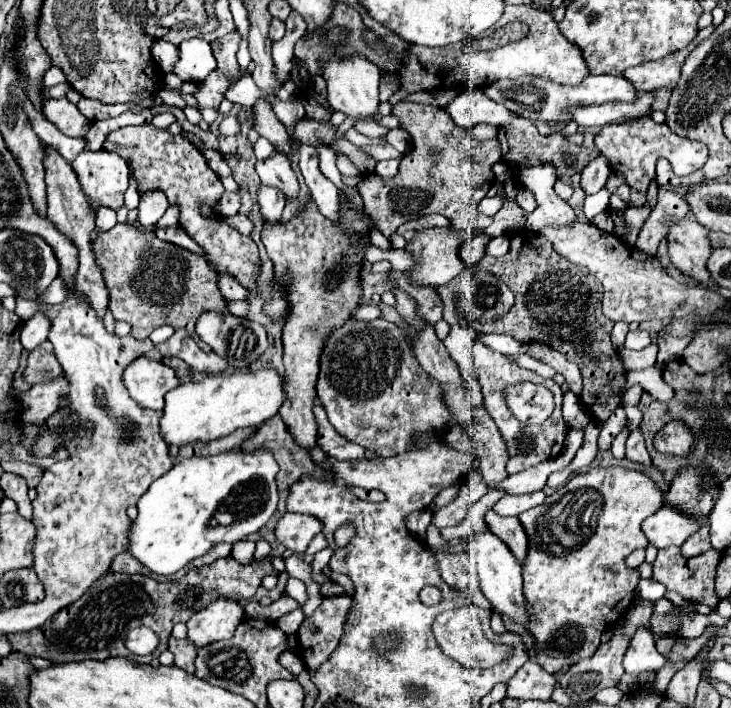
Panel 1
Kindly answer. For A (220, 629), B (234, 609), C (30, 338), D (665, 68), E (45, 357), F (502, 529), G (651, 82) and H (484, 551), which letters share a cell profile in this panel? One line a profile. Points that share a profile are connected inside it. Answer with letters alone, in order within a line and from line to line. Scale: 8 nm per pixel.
A B
C
D G
E
F
H

